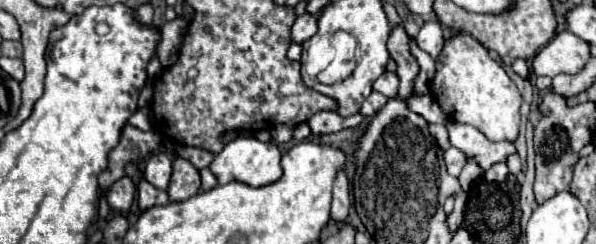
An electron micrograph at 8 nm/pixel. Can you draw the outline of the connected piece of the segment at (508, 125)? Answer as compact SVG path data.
M460 32L452 36L436 60L432 92L442 112L462 124L476 126L492 142L514 142L518 138L522 96L502 66L490 58L488 50L472 36Z

